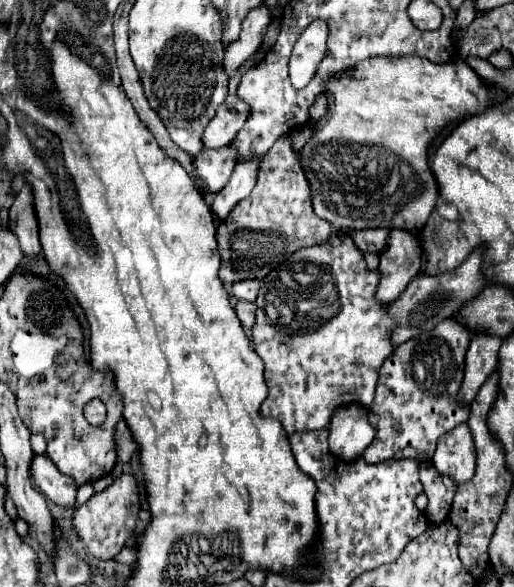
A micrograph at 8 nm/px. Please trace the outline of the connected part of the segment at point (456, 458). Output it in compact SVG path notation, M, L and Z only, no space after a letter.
M459 424L443 434L431 462L441 474L455 480L455 484L469 482L471 474L475 474L475 446L469 426Z

